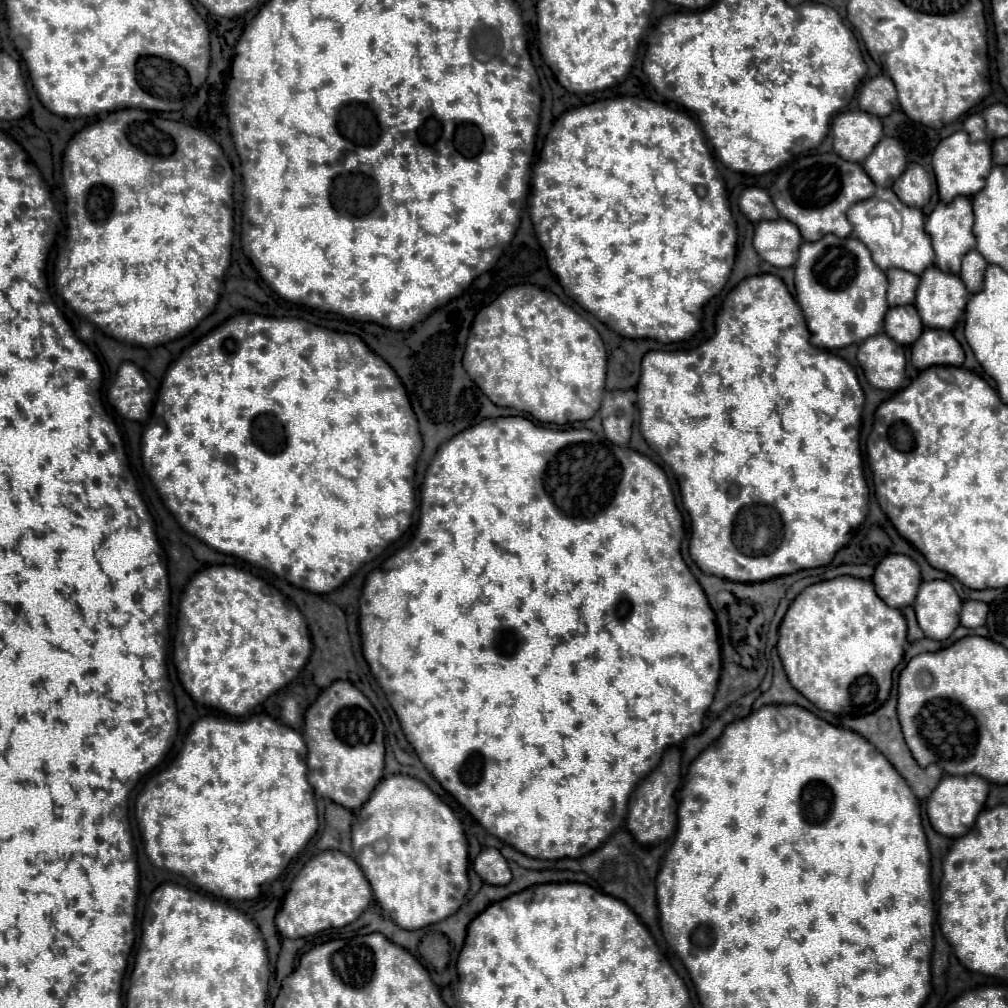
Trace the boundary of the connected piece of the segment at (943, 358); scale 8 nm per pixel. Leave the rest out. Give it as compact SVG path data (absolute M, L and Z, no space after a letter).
M925 328L921 338L911 348L911 364L917 370L929 366L961 366L965 360L961 344L949 330Z

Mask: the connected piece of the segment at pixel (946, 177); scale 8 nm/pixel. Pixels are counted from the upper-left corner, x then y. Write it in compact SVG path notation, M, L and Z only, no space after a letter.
M959 130L937 144L937 148L931 155L931 165L935 178L937 178L939 196L943 202L951 202L955 196L971 198L973 194L977 194L977 190L983 190L989 170L993 168L991 144L989 142L971 142L969 136L963 130Z

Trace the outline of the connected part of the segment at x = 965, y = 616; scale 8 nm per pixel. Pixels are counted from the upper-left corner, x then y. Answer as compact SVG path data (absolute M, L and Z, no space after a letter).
M963 602L963 612L961 612L961 624L967 628L979 628L985 624L987 618L987 604L983 602Z

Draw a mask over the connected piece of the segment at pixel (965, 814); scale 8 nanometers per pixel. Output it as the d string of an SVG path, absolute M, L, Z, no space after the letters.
M975 774L943 776L939 786L933 790L933 794L927 800L927 816L935 832L949 836L949 838L959 838L961 834L967 834L973 828L977 814L981 812L981 808L984 808L987 792L989 792L989 782L985 778L977 778Z

